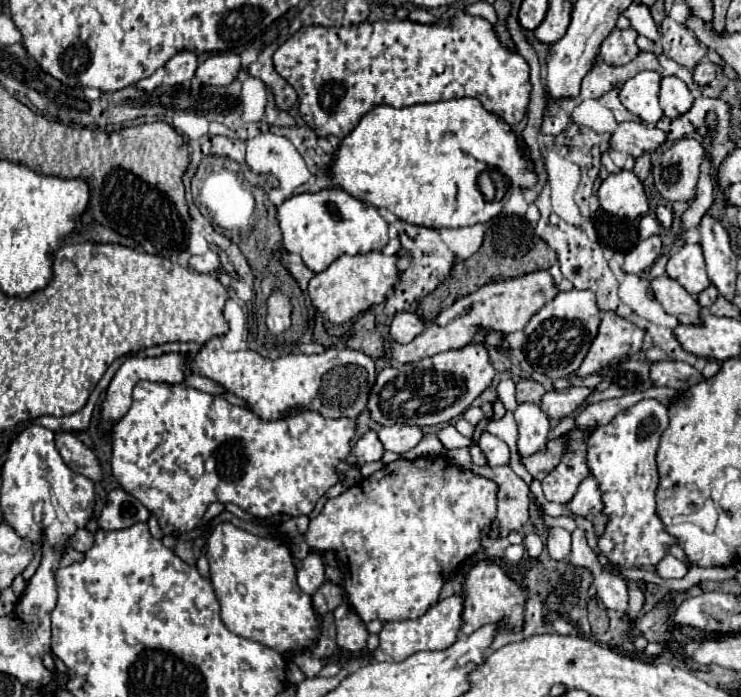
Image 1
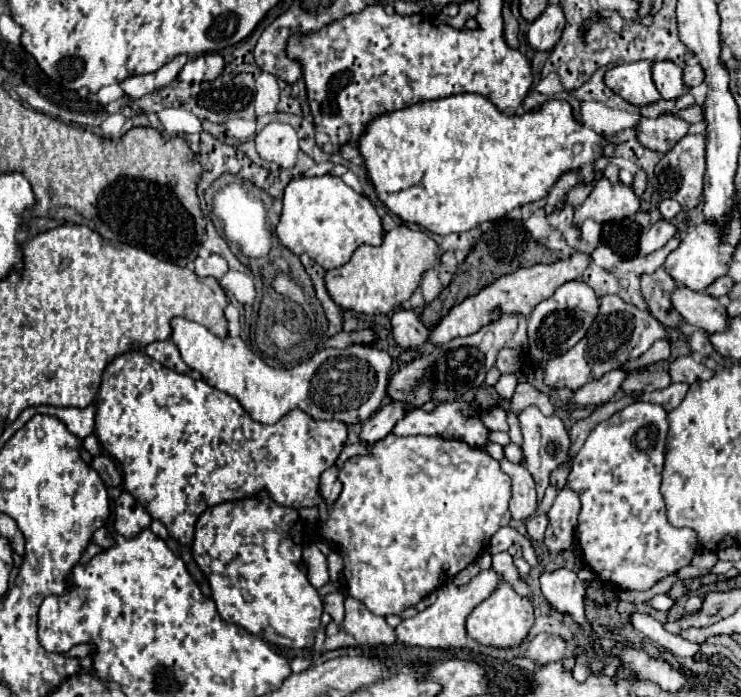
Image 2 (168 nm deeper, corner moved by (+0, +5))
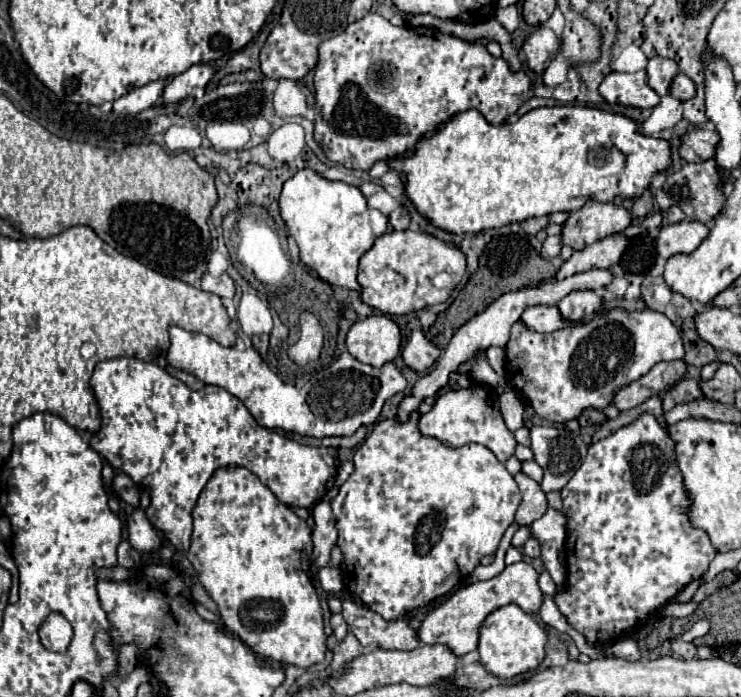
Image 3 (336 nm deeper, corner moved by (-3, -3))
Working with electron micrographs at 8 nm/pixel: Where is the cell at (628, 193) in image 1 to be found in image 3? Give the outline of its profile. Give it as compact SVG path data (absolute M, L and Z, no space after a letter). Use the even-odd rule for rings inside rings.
M587 202L581 210L571 212L563 228L563 244L581 250L605 236L613 236L631 224L631 216L623 206L613 202Z

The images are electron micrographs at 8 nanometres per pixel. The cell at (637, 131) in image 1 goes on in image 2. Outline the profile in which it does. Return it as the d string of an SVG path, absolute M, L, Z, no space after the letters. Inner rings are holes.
M664 114L654 120L640 120L636 126L640 144L660 154L666 154L670 148L674 148L674 144L684 138L688 130L690 124L676 114Z

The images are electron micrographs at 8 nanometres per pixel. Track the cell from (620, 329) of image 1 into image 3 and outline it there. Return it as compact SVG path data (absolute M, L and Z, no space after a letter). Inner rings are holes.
M613 308L609 312L601 312L593 316L589 322L579 324L575 328L555 330L551 334L529 332L521 322L511 328L511 340L507 344L507 380L513 382L513 388L523 396L525 402L533 406L533 410L551 422L573 420L585 408L605 408L611 404L613 394L647 374L661 360L681 360L683 358L683 342L679 330L673 322L655 310L635 310L627 312L623 308Z

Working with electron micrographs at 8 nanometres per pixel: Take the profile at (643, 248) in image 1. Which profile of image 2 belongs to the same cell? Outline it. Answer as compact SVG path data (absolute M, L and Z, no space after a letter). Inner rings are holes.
M658 220L656 224L652 224L640 238L640 250L644 254L650 254L658 248L662 248L674 234L676 234L676 226L668 220Z

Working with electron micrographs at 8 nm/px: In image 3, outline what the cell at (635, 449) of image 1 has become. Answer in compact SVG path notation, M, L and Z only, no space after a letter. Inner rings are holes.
M641 414L635 422L619 428L617 432L609 434L607 438L595 442L589 446L589 452L587 452L587 458L585 462L581 464L581 468L573 474L573 478L565 484L565 488L561 490L561 498L563 498L563 512L569 516L569 524L567 524L567 540L565 540L565 558L567 558L567 590L565 592L559 592L555 594L555 602L561 610L561 614L567 616L567 622L579 630L587 640L593 640L593 642L599 642L601 646L611 646L615 640L609 640L609 638L615 638L623 632L627 632L629 628L633 628L635 624L639 624L641 620L645 620L651 612L655 612L657 608L661 608L663 604L667 604L669 600L673 600L677 596L677 592L683 590L683 586L687 586L691 580L699 578L707 568L709 568L709 562L715 558L715 548L711 546L709 542L709 536L707 532L699 530L699 528L693 528L689 524L689 518L685 516L685 510L689 508L689 498L685 494L685 486L683 486L683 478L681 478L681 472L677 468L677 462L675 462L675 444L673 440L669 438L665 426L661 426L657 422L657 418L653 414Z

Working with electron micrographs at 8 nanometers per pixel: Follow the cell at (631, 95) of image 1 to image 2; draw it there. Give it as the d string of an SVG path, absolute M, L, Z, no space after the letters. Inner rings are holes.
M650 60L616 64L614 68L610 68L606 72L604 84L614 94L622 96L626 102L630 102L634 106L648 106L662 98L654 86L650 68L652 68Z

